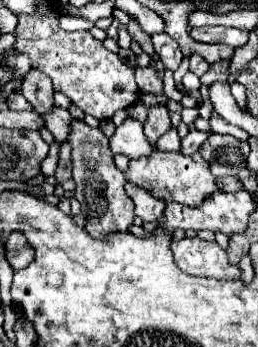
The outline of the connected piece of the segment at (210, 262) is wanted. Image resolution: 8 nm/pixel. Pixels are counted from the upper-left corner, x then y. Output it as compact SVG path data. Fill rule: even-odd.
M183 237L177 243L171 241L171 251L177 261L177 267L189 275L213 279L239 279L239 267L229 265L227 253L215 241Z

